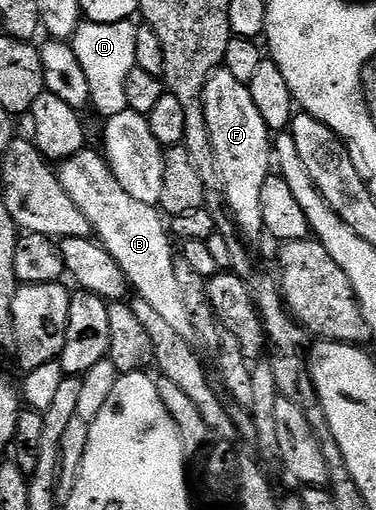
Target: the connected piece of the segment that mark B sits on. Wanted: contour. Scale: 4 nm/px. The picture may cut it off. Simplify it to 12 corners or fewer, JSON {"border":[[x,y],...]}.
{"border":[[83,149],[58,183],[136,295],[192,330],[159,208]]}

